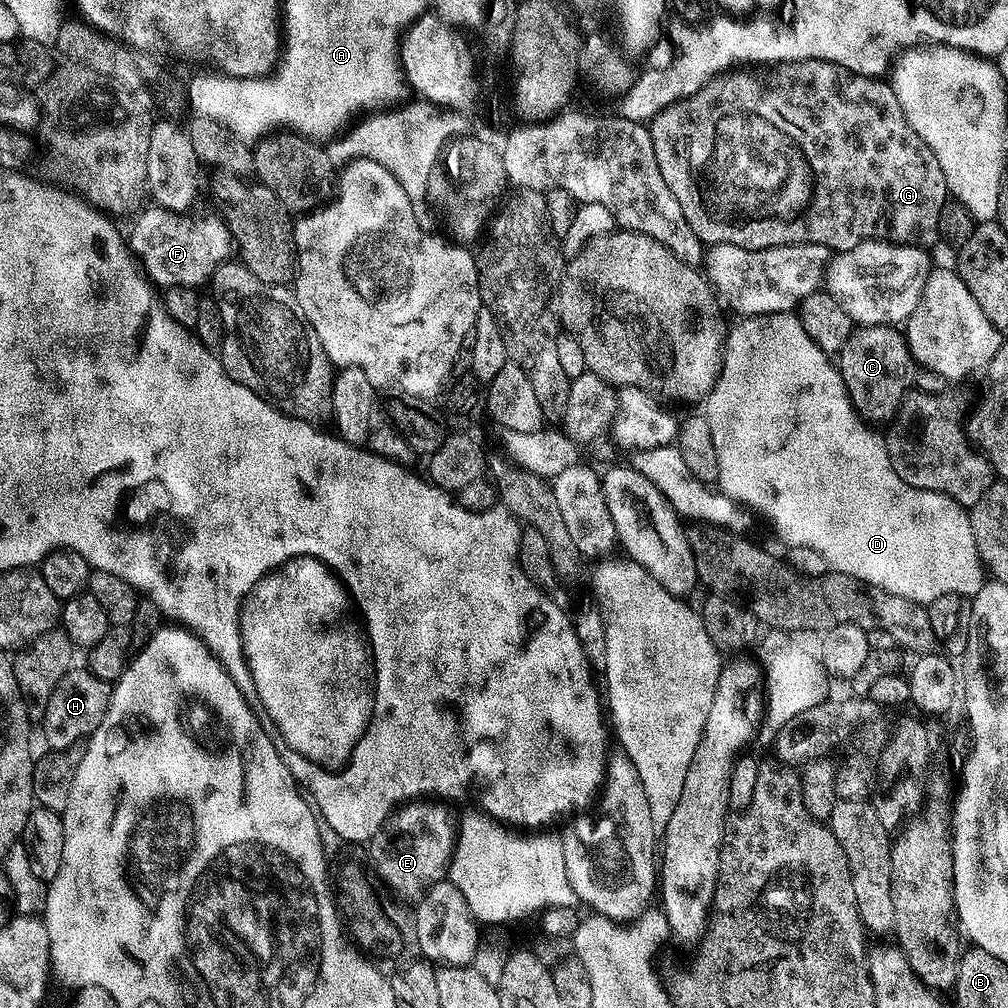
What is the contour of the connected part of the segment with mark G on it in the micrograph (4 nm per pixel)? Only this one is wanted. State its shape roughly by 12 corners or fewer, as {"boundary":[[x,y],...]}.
{"boundary":[[727,70],[652,117],[705,245],[928,250],[891,83]]}

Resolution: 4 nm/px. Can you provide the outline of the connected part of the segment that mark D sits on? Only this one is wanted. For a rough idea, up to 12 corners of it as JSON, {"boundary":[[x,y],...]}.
{"boundary":[[799,315],[731,325],[719,491],[915,604],[982,590]]}

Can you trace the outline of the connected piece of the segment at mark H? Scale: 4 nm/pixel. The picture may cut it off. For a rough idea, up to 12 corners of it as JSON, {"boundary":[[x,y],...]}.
{"boundary":[[73,666],[43,701],[52,750],[91,736],[113,685]]}

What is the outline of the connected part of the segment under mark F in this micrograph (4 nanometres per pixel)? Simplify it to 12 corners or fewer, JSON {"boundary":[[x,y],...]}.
{"boundary":[[151,207],[130,247],[161,289],[207,285],[234,252],[216,214]]}

